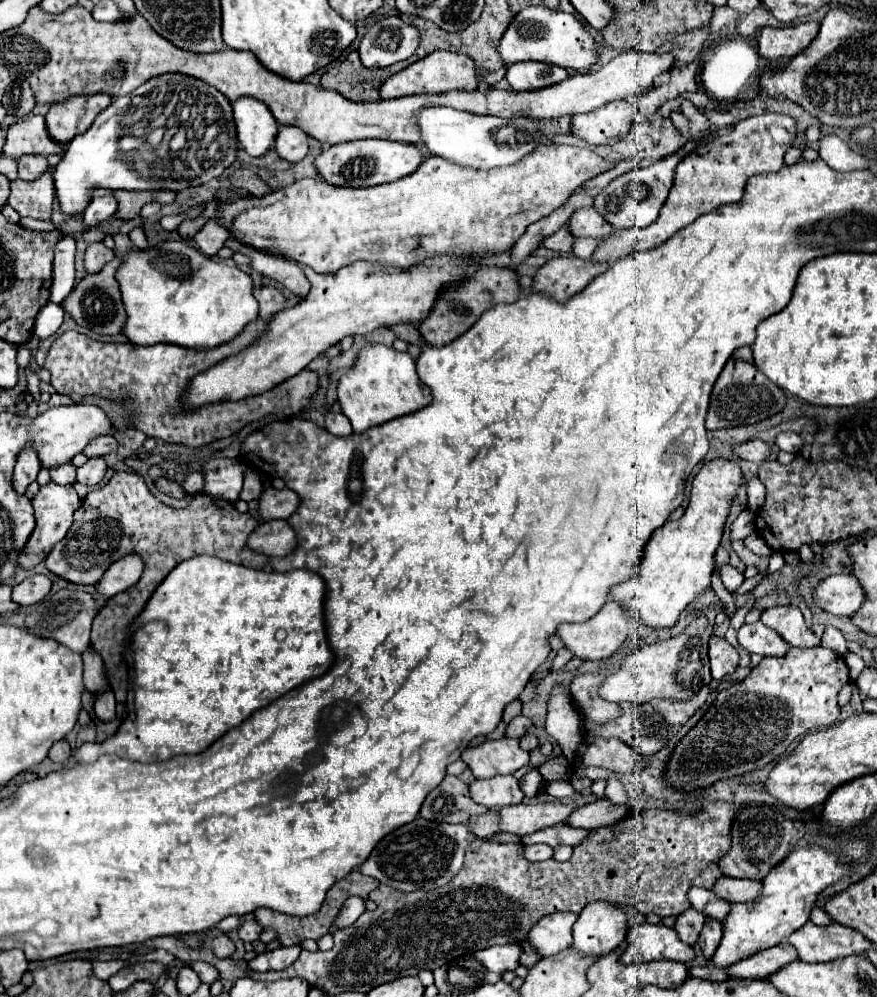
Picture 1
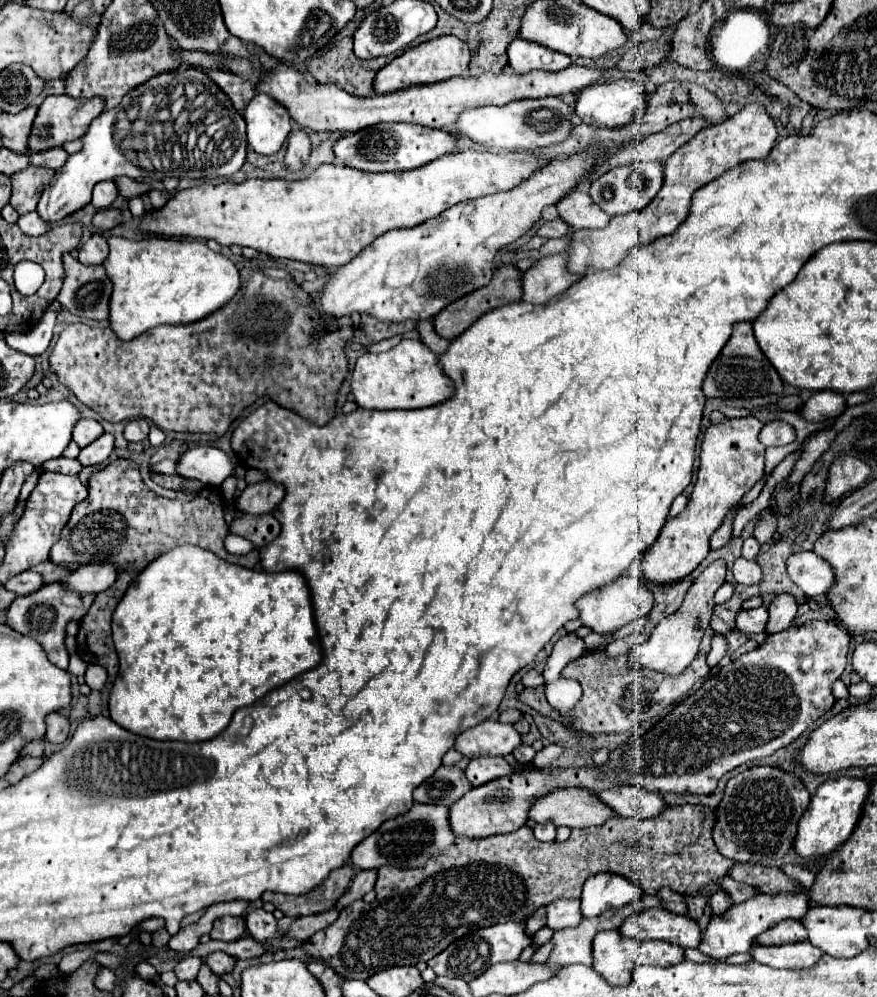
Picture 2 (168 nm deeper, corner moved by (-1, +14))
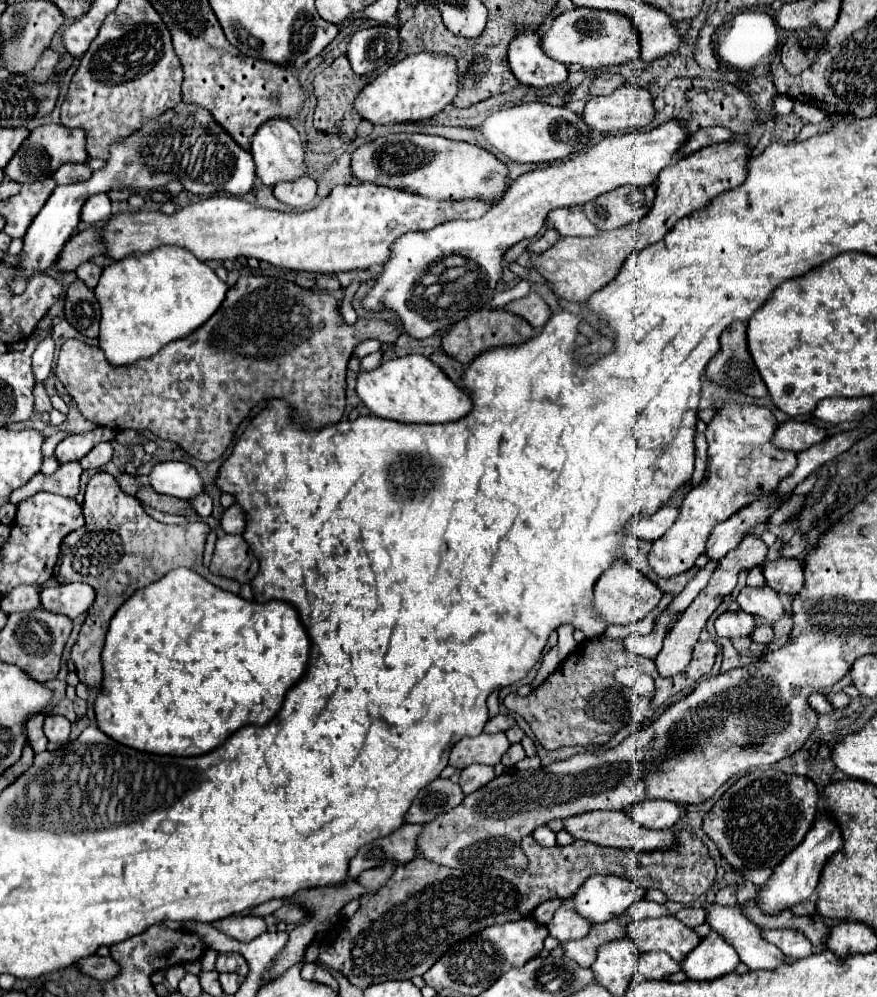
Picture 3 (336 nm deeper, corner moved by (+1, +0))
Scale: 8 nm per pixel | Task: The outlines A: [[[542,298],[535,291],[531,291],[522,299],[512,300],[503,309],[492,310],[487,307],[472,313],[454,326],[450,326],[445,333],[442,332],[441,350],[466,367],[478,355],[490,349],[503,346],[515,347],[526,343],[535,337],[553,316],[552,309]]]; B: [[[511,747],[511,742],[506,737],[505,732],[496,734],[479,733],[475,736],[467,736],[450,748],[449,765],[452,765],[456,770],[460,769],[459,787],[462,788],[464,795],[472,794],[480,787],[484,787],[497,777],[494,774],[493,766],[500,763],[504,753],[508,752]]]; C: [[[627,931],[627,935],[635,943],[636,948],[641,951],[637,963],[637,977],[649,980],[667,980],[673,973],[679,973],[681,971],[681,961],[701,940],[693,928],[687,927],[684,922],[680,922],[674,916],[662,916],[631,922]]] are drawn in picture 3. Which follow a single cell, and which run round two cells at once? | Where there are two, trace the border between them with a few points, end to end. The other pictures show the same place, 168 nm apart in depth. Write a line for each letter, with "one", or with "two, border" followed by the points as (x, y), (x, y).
A: two, border (502, 309), (520, 316), (537, 331)
B: two, border (492, 766), (490, 764), (473, 763), (461, 770)
C: two, border (641, 953), (644, 951), (663, 951), (680, 963)

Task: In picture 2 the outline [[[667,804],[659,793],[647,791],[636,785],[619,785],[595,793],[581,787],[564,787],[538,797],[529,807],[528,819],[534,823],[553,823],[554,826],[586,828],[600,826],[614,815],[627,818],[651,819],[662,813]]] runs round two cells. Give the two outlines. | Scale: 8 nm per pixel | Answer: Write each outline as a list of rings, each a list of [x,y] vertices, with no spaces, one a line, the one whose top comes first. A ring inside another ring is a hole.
[[[619,785],[595,793],[617,815],[627,818],[651,819],[662,813],[667,804],[659,793],[636,785]]]
[[[564,787],[538,797],[529,807],[528,819],[534,823],[586,828],[600,826],[616,815],[608,805],[597,799],[595,792],[581,787]]]

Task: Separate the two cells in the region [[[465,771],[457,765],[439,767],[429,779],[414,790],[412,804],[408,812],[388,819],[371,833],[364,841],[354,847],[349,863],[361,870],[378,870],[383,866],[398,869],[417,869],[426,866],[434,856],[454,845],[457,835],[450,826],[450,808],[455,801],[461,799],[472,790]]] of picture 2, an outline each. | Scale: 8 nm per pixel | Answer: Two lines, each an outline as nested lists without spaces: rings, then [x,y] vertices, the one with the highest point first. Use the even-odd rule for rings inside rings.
[[[442,764],[414,790],[413,799],[415,803],[451,806],[472,789],[465,771],[457,765]]]
[[[414,803],[408,812],[388,819],[358,843],[352,850],[349,863],[361,870],[378,870],[386,865],[398,869],[417,869],[454,845],[456,838],[450,826],[449,806]]]

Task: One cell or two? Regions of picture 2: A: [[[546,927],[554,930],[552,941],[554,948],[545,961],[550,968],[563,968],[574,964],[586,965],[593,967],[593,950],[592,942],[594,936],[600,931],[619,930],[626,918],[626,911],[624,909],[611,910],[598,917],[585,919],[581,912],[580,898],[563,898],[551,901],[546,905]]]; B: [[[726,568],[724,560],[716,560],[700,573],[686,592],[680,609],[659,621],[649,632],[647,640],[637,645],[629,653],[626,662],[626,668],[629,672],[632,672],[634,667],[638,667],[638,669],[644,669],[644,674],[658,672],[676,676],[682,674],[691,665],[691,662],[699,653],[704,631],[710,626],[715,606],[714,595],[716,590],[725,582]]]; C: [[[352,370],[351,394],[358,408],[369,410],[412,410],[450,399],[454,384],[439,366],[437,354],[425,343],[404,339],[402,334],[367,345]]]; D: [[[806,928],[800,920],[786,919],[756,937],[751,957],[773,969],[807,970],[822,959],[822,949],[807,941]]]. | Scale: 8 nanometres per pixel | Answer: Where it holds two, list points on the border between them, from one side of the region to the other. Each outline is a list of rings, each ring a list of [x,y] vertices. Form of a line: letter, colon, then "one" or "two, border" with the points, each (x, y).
A: two, border (583, 918), (577, 925), (559, 928), (555, 932)
B: one
C: two, border (403, 338), (387, 350), (366, 351)
D: two, border (806, 940), (778, 945), (753, 944)

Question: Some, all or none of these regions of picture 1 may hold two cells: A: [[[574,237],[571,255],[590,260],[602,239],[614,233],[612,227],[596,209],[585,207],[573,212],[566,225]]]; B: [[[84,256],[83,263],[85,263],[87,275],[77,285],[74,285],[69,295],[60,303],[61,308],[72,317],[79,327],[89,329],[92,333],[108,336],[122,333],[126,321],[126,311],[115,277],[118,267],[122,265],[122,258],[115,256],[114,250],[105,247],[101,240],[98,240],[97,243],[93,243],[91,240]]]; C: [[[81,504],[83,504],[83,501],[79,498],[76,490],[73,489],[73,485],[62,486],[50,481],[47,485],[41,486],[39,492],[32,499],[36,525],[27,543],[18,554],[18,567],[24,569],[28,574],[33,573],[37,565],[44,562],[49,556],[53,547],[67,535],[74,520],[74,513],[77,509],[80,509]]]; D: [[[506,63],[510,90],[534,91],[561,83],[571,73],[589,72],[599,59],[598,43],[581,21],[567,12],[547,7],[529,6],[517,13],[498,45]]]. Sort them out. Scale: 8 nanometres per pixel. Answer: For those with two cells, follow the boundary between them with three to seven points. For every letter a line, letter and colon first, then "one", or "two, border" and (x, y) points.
A: two, border (574, 238), (576, 236), (591, 236), (601, 239)
B: two, border (116, 256), (96, 272), (87, 274)
C: one
D: two, border (506, 66), (512, 62), (536, 60), (562, 66), (571, 72)

